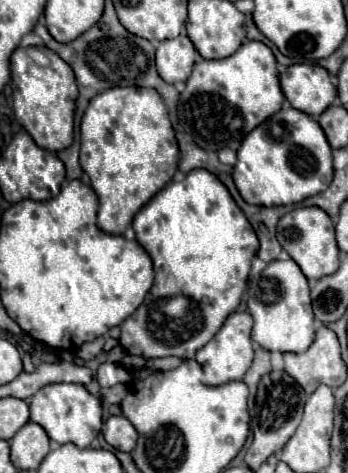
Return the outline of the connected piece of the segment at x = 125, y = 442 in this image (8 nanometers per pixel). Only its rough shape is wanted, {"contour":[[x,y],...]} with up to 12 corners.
{"contour":[[109,416],[105,440],[121,452],[131,452],[137,432],[125,416]]}

